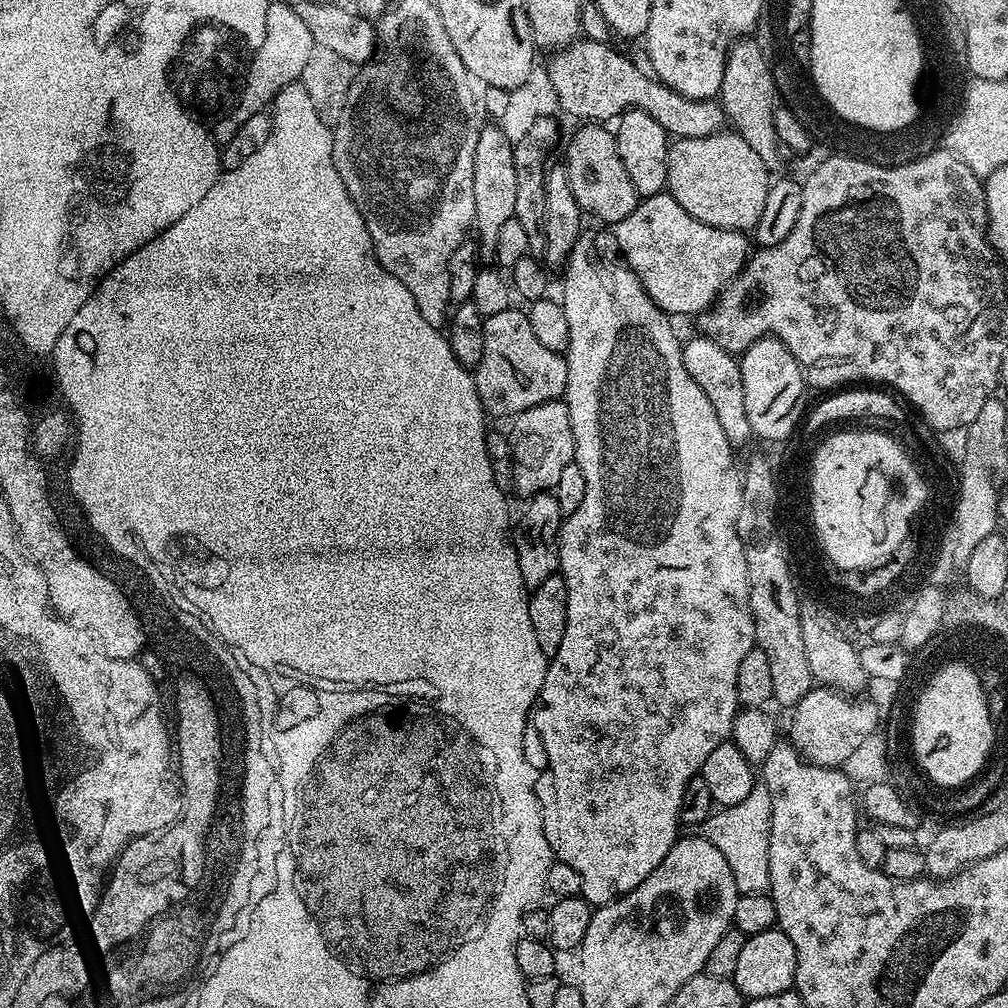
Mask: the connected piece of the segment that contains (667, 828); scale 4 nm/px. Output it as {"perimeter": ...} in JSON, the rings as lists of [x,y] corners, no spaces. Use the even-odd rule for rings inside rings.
{"perimeter":[[[581,231],[574,250],[568,255],[568,263],[563,265],[563,272],[562,303],[566,322],[570,325],[570,338],[566,349],[568,373],[562,399],[570,410],[570,426],[574,430],[576,447],[574,462],[582,466],[586,498],[582,498],[582,506],[578,506],[578,510],[563,517],[560,525],[558,572],[566,584],[566,628],[561,646],[548,661],[540,697],[530,713],[530,728],[540,735],[548,768],[552,771],[552,788],[556,791],[556,832],[554,828],[551,837],[553,857],[559,863],[578,870],[582,878],[580,896],[590,905],[599,906],[630,894],[654,873],[676,843],[682,828],[680,811],[686,786],[700,774],[700,768],[706,758],[710,758],[710,753],[731,737],[732,723],[738,711],[738,665],[756,644],[756,627],[750,610],[746,554],[736,536],[744,501],[742,472],[732,453],[735,452],[734,445],[722,431],[714,406],[710,406],[710,398],[702,394],[702,386],[690,378],[682,362],[682,340],[672,329],[673,321],[652,301],[642,282],[629,270],[611,231]]]}

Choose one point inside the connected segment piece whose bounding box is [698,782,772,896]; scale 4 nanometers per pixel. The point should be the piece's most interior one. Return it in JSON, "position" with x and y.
{"position":[742,833]}

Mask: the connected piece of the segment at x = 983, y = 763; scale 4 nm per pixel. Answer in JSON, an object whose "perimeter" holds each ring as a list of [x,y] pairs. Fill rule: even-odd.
{"perimeter":[[[945,669],[939,677],[932,679],[932,689],[924,692],[924,701],[921,708],[916,708],[916,760],[921,773],[929,781],[932,780],[945,790],[960,790],[976,780],[990,764],[993,752],[988,749],[987,738],[990,736],[988,729],[988,712],[984,709],[978,686],[967,672],[959,669]]]}

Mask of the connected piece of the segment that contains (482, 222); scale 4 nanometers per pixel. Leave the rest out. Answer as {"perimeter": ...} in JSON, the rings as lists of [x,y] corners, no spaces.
{"perimeter":[[[492,122],[481,127],[478,146],[474,146],[474,232],[478,237],[478,256],[484,262],[495,261],[500,227],[513,220],[515,214],[518,174],[515,173],[513,147],[513,141],[508,141],[507,134]]]}

